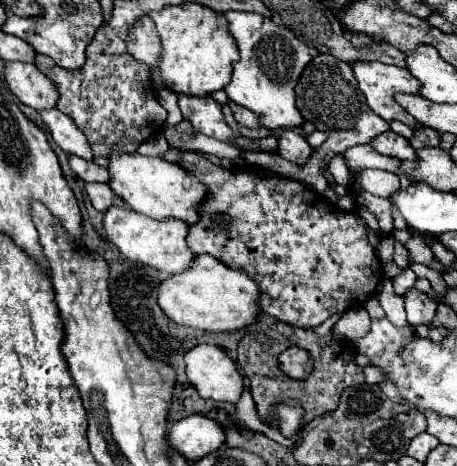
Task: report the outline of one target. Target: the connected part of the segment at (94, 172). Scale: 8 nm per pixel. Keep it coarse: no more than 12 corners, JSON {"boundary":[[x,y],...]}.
{"boundary":[[70,155],[70,167],[84,181],[108,183],[108,171]]}

